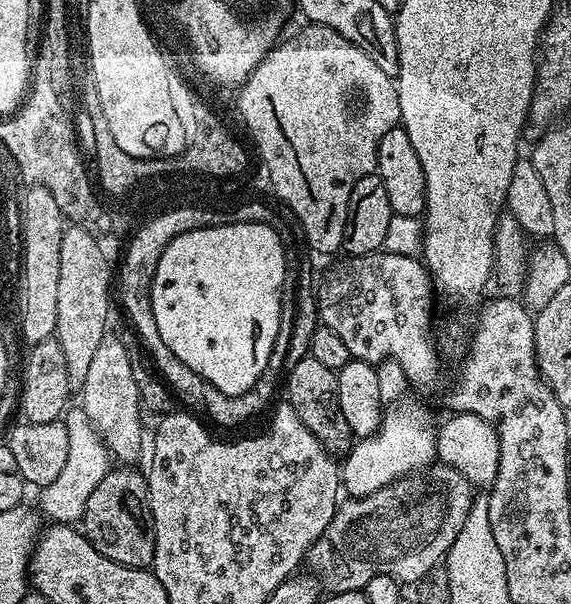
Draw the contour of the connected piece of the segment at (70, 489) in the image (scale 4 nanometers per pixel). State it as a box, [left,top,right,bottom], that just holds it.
[40,407,112,524]

